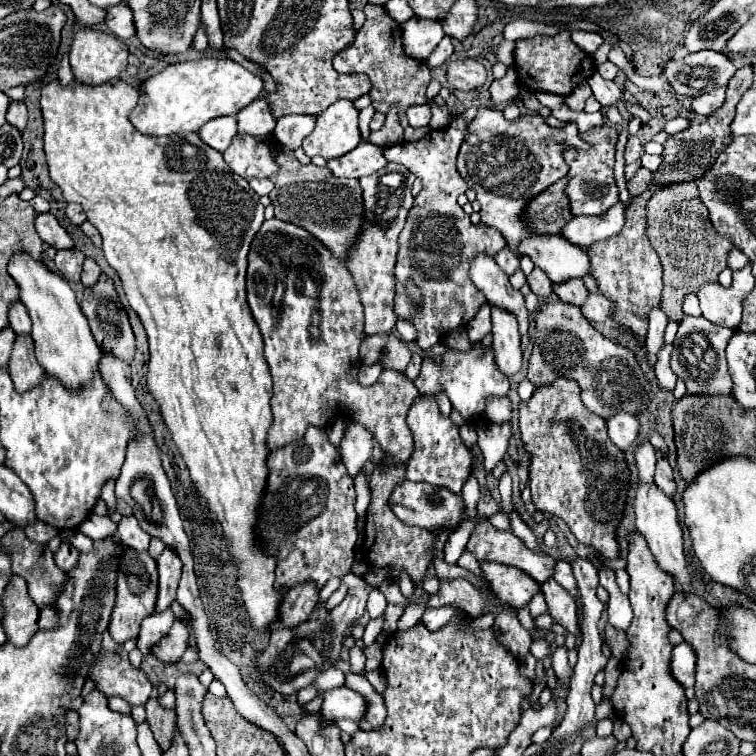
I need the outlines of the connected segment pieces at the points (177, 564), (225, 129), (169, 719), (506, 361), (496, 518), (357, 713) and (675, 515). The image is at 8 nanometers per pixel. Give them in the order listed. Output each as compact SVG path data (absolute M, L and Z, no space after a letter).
M165 547L165 551L157 559L157 567L159 567L159 599L157 599L155 611L163 611L175 599L183 565L177 553L171 553L171 549Z
M217 117L217 121L209 121L209 125L203 125L199 129L201 139L217 149L217 151L225 151L231 143L231 139L237 135L237 119L235 117Z
M155 695L145 703L145 709L147 709L147 723L149 723L157 743L165 751L171 745L171 739L173 739L175 709L161 709Z
M493 307L491 311L493 319L493 351L495 351L495 363L505 375L517 375L523 367L523 347L521 347L521 335L517 327L517 319L513 313L505 309Z
M505 512L492 515L488 521L497 529L509 530L511 528L509 514Z
M337 687L337 689L325 691L325 699L321 705L323 717L361 721L365 713L367 713L367 699L361 693L349 687Z
M641 483L637 489L633 507L635 507L635 517L637 517L637 529L647 539L649 549L655 555L655 561L659 563L659 567L665 573L671 573L671 577L677 581L681 591L685 595L689 595L691 593L691 571L685 561L683 531L681 531L681 523L679 523L679 511L677 511L673 499L669 499L665 493L661 493L661 489Z

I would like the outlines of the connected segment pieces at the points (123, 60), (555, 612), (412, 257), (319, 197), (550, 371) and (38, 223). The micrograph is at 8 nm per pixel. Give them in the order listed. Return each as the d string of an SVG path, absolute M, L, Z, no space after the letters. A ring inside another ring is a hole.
M91 27L75 33L75 39L71 45L71 55L69 55L71 71L73 71L75 79L83 85L99 85L99 83L117 79L127 67L127 57L129 57L129 51L127 51L125 41L121 41L119 37L115 37L111 33L103 33L101 29L91 29Z
M553 577L549 581L545 581L545 585L541 585L541 589L543 589L543 595L549 605L549 615L559 625L565 625L575 637L582 636L578 627L578 607L573 595L569 591L565 591Z
M477 107L465 109L459 119L447 125L447 129L431 131L427 137L415 143L397 143L385 149L387 161L403 163L413 175L423 181L421 193L407 215L407 225L399 235L399 255L395 265L397 279L397 301L395 311L399 319L411 321L417 329L417 345L427 351L445 333L457 327L465 327L485 303L485 295L469 281L469 265L477 253L489 253L495 257L507 243L501 231L479 223L473 225L469 215L459 207L457 197L465 193L467 183L459 177L455 157L461 143L465 141L465 129L477 115ZM405 281L413 281L421 291L421 305L413 305L405 297Z
M285 147L275 149L275 159L281 171L271 177L275 189L269 197L275 207L275 219L309 229L313 237L317 237L333 255L337 255L339 261L345 263L345 253L349 253L349 245L357 241L357 233L361 233L361 213L365 213L365 209L361 209L359 179L341 179L333 177L327 167L301 165L293 151Z
M547 303L535 315L533 353L529 359L529 381L535 387L551 385L557 377L573 379L581 387L581 401L587 409L603 419L615 417L619 411L631 415L649 407L649 393L653 389L649 377L641 371L635 353L629 347L603 337L575 305Z
M41 213L35 217L35 229L39 237L55 249L69 249L73 247L73 239L69 233L59 225L59 221L51 213Z

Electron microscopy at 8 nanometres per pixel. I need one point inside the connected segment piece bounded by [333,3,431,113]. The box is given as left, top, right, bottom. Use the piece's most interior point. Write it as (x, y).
(399, 80)

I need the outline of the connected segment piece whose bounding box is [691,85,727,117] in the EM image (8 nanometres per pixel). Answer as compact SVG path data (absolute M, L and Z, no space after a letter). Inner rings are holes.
M723 85L721 89L713 89L713 91L709 91L709 93L703 93L701 97L693 99L691 109L693 109L697 115L705 115L705 117L713 115L713 113L723 105L723 101L725 101L725 89L727 89L727 85Z

